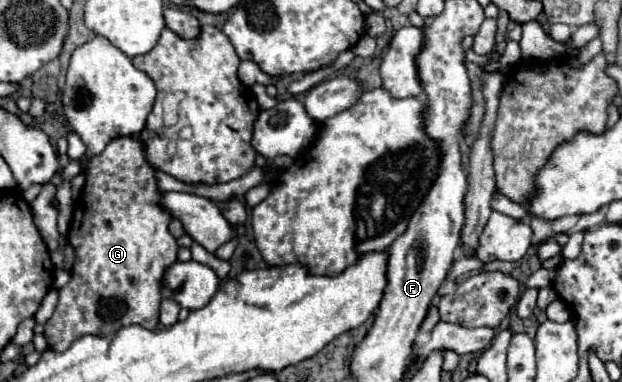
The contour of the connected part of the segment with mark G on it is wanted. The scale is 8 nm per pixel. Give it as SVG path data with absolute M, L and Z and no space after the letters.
M132 136L114 138L106 150L88 162L88 178L80 198L74 204L74 216L70 224L68 242L76 250L76 262L72 266L72 278L60 288L60 300L52 318L44 324L44 336L48 346L56 352L64 352L74 340L84 334L112 334L122 326L140 324L154 330L158 326L160 306L160 276L164 268L176 260L178 242L170 234L170 212L160 204L162 192L156 182L156 170L146 158L142 140Z

